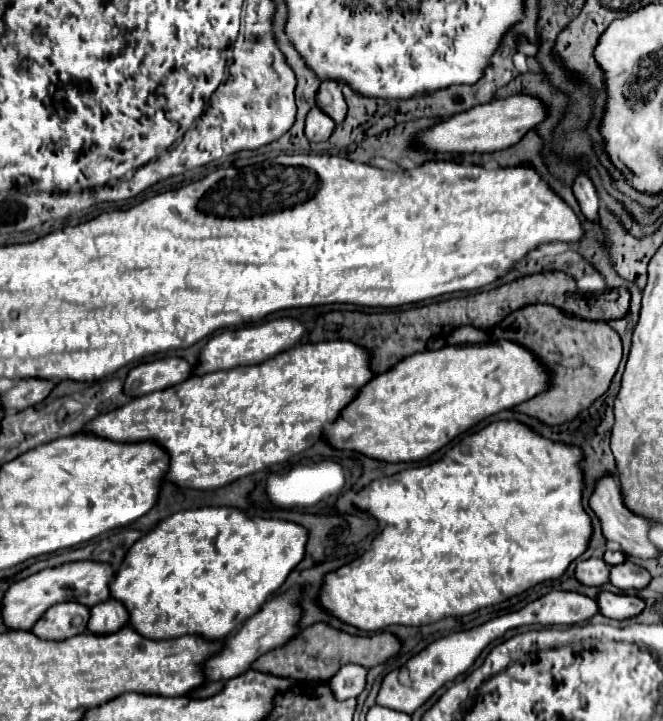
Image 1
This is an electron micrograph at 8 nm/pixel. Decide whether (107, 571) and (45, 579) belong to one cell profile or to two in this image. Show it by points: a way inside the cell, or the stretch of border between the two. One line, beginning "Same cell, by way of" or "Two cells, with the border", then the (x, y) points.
Same cell, by way of (97, 570), (81, 573)

